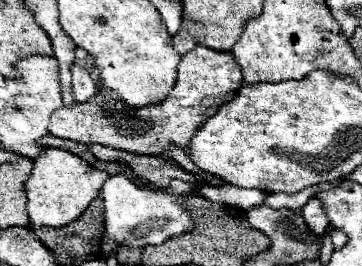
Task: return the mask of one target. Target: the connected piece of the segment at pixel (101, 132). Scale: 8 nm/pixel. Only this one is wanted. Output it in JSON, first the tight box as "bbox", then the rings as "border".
{"bbox":[50,46,242,156],"border":[[[196,46],[182,56],[178,80],[168,98],[154,106],[134,108],[134,112],[108,112],[100,102],[84,102],[72,108],[60,108],[50,118],[50,134],[82,144],[102,144],[142,156],[164,156],[172,146],[186,148],[196,130],[214,116],[220,104],[232,100],[242,86],[242,70],[232,52],[218,52]]]}

